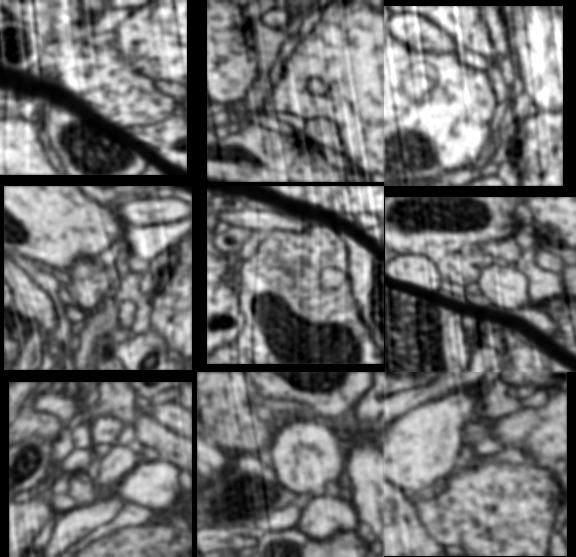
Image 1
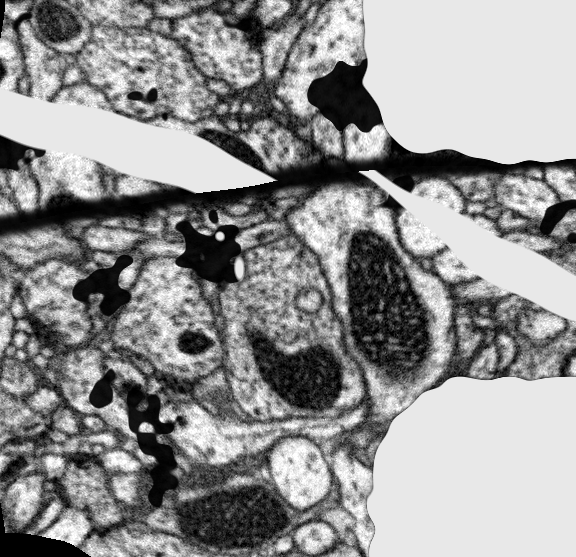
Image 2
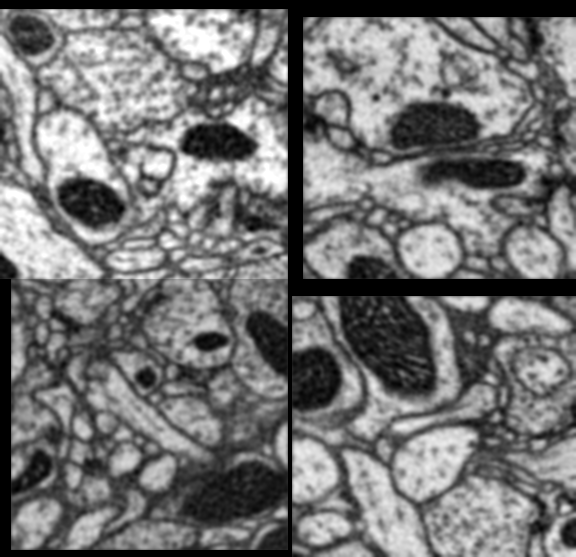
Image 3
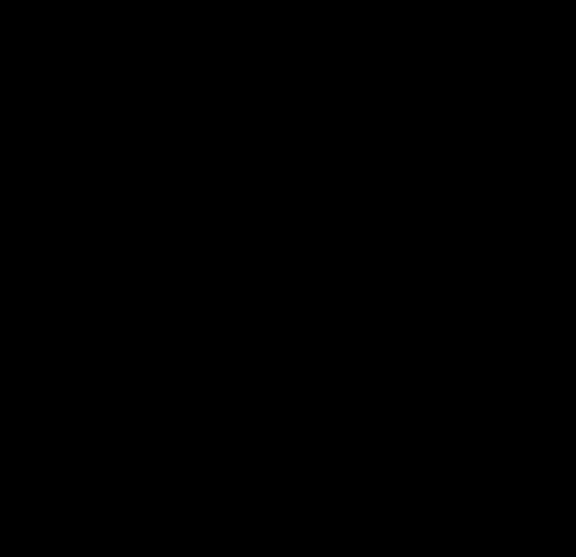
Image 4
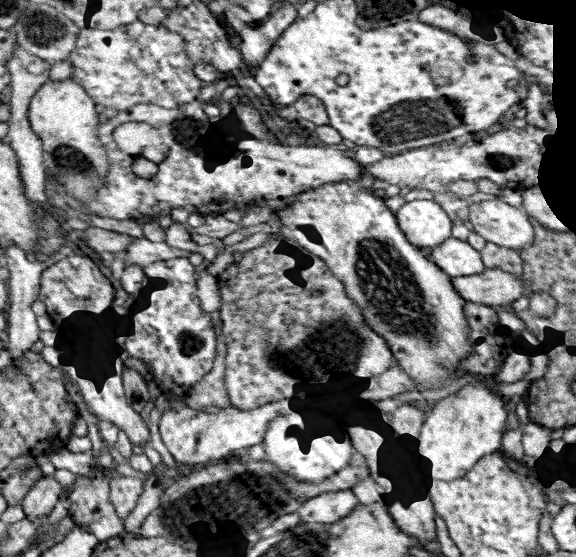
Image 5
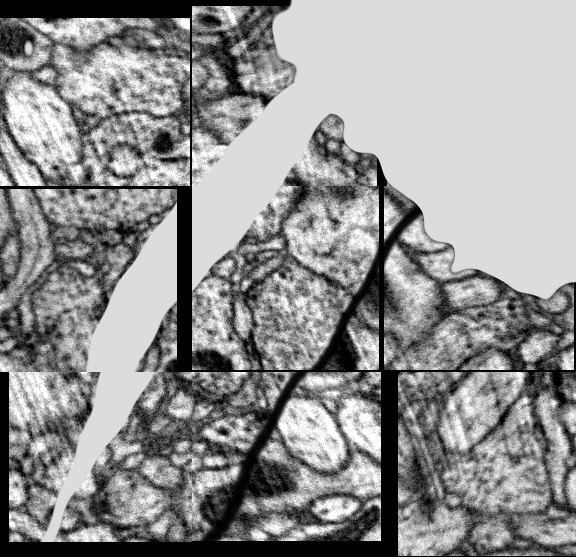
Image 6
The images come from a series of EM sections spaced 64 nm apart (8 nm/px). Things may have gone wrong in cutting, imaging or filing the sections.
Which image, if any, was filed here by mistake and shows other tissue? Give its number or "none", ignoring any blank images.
none

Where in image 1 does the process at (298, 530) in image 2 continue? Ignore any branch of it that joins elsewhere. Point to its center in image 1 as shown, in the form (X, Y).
(323, 517)

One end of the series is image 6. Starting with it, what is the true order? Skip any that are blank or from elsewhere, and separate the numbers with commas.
6, 5, 2, 3, 1

